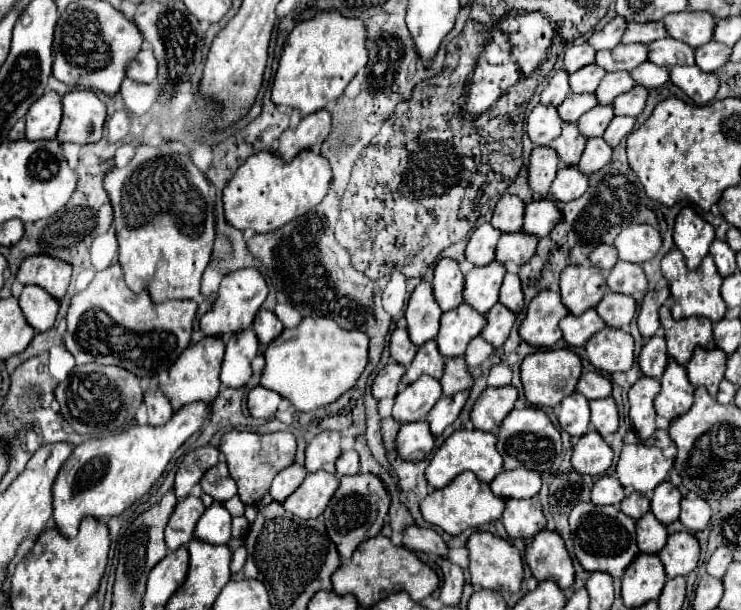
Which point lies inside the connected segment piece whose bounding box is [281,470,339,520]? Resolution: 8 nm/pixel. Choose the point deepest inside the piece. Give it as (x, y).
(309, 500)

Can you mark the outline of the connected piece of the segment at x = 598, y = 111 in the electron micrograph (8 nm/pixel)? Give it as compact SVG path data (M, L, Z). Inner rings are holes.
M595 106L577 120L577 126L583 138L597 138L603 136L611 120L613 120L611 106Z

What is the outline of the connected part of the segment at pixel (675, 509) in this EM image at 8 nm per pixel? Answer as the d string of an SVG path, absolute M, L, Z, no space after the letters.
M663 482L653 492L651 512L657 516L661 524L667 526L679 518L679 502L681 502L681 492L671 482Z

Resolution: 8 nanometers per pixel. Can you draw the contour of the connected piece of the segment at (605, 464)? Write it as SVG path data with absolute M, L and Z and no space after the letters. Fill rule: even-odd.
M595 430L587 432L585 436L581 436L577 440L577 444L573 446L571 466L579 474L593 472L589 476L593 476L593 478L601 476L611 466L611 460L613 460L613 450L605 444L601 434L597 434ZM597 472L601 472L601 474L597 474Z

